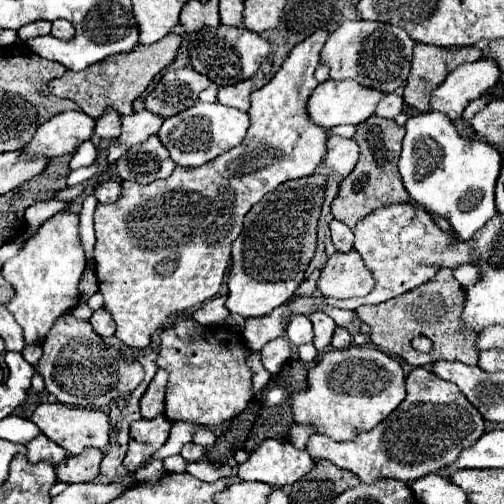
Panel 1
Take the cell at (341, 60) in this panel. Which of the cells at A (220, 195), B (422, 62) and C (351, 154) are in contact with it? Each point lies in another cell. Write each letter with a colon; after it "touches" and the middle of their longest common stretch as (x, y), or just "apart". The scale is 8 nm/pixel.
A: touches (322, 47)
B: touches (410, 63)
C: apart

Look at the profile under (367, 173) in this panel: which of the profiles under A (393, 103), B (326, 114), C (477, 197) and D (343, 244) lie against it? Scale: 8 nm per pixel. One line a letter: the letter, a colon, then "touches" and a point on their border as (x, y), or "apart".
A: touches (383, 116)
B: touches (365, 118)
C: touches (398, 169)
D: touches (343, 222)

